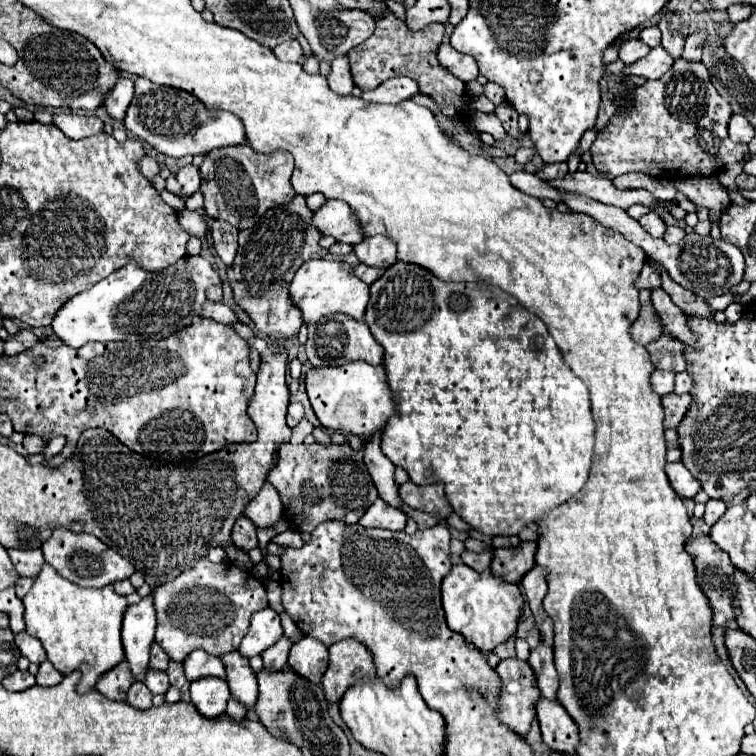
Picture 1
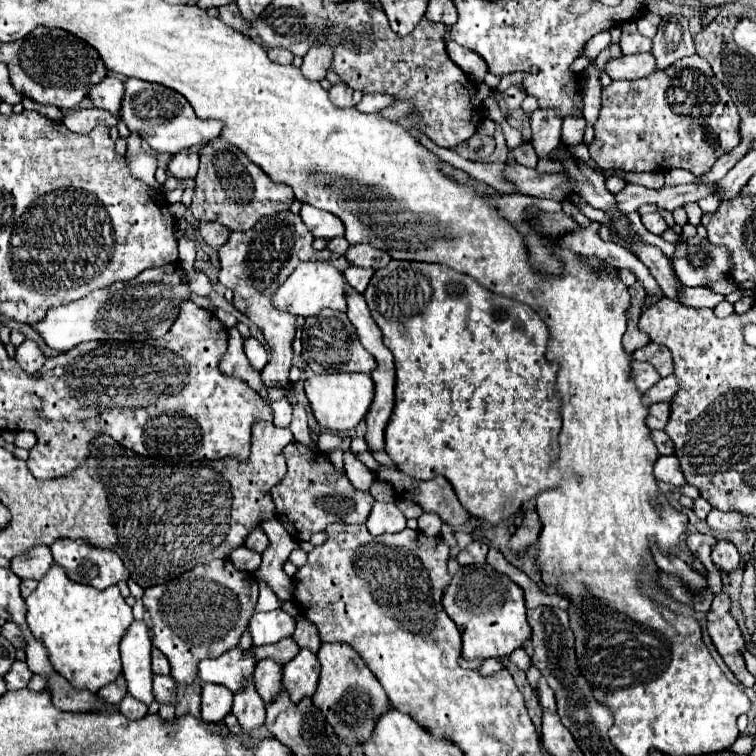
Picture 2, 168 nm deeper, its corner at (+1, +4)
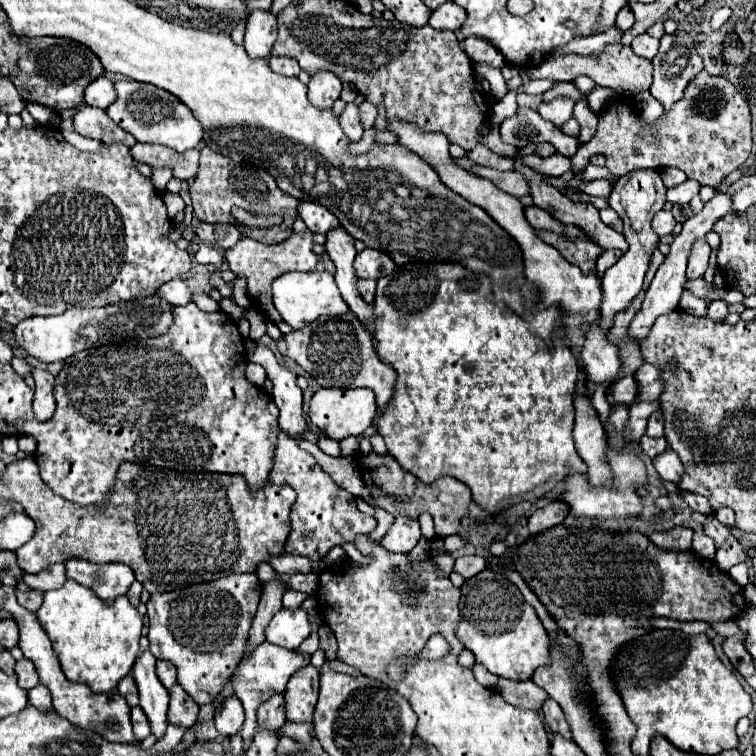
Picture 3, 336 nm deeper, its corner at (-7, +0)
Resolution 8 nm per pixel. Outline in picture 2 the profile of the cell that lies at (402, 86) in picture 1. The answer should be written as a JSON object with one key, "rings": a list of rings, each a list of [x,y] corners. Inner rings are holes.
{"rings":[[[364,94],[362,100],[356,104],[356,110],[372,114],[372,112],[380,112],[382,108],[390,106],[392,102],[394,102],[392,96],[386,96],[386,94]]]}

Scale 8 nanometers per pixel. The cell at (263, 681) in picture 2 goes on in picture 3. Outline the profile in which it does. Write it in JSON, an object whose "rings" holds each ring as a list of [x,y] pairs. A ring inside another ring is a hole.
{"rings":[[[274,694],[272,698],[268,698],[258,708],[258,724],[262,728],[268,728],[268,730],[278,732],[282,728],[282,724],[286,722],[284,706],[286,706],[284,704],[284,694]]]}

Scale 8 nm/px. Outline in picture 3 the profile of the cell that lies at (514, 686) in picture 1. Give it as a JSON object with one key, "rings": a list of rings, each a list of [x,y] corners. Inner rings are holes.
{"rings":[[[474,664],[472,672],[474,672],[476,680],[478,680],[478,682],[480,682],[484,688],[496,688],[496,684],[498,684],[498,676],[490,674],[490,672],[488,672],[484,666],[480,666],[480,664]]]}

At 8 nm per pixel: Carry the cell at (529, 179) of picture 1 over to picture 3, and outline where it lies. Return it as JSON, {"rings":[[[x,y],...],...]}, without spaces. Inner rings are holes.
{"rings":[[[611,249],[604,251],[599,259],[596,262],[596,270],[598,274],[598,279],[600,280],[600,283],[602,281],[602,277],[605,273],[605,271],[615,264],[620,257],[623,255],[623,253],[619,250]]]}

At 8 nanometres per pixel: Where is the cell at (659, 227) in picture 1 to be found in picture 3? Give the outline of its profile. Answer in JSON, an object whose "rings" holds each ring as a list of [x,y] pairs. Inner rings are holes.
{"rings":[[[660,210],[660,212],[654,216],[654,220],[652,220],[652,230],[654,230],[658,236],[666,236],[666,234],[672,234],[674,224],[676,224],[676,220],[674,220],[672,212]]]}

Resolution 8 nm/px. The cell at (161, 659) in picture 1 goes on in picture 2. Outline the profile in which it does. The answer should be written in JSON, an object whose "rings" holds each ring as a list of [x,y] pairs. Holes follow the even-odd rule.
{"rings":[[[158,648],[152,650],[152,670],[154,670],[154,674],[164,674],[164,676],[170,674],[168,658]]]}

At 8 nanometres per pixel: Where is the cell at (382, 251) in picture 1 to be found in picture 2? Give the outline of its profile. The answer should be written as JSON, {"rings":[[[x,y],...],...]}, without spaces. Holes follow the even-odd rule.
{"rings":[[[356,244],[356,246],[350,246],[344,256],[346,256],[348,262],[354,264],[354,266],[360,266],[360,268],[374,268],[374,270],[384,268],[384,266],[390,262],[388,252],[376,250],[376,248],[372,248],[370,244]]]}

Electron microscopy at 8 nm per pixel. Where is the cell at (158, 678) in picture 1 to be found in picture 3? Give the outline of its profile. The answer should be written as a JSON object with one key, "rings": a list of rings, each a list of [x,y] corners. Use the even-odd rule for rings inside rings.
{"rings":[[[174,684],[168,692],[170,692],[168,722],[182,726],[182,728],[190,728],[196,722],[198,704],[188,696],[188,692],[180,684]]]}

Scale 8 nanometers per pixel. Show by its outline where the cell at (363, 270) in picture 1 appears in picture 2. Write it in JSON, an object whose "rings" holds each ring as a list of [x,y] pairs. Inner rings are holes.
{"rings":[[[350,266],[348,270],[344,270],[344,278],[348,280],[348,284],[358,290],[358,292],[364,292],[370,278],[372,278],[374,270],[372,268],[358,268],[358,266]]]}

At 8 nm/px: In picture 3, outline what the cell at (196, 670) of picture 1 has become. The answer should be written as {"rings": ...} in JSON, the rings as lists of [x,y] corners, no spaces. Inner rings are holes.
{"rings":[[[262,642],[260,646],[256,646],[246,658],[242,658],[242,662],[234,668],[232,676],[230,676],[230,684],[234,688],[234,694],[242,700],[244,710],[246,710],[246,720],[242,724],[242,738],[244,738],[244,748],[248,748],[248,740],[252,738],[252,732],[256,728],[256,708],[268,700],[268,696],[276,694],[276,692],[284,692],[286,684],[290,680],[290,676],[302,668],[304,664],[310,662],[308,654],[300,654],[296,650],[286,650],[280,646],[272,646],[268,642]]]}

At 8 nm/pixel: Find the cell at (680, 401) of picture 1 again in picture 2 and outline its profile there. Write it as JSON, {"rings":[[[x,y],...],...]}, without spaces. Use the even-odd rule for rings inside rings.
{"rings":[[[658,402],[648,408],[646,424],[650,430],[664,430],[668,418],[670,418],[670,402]]]}

